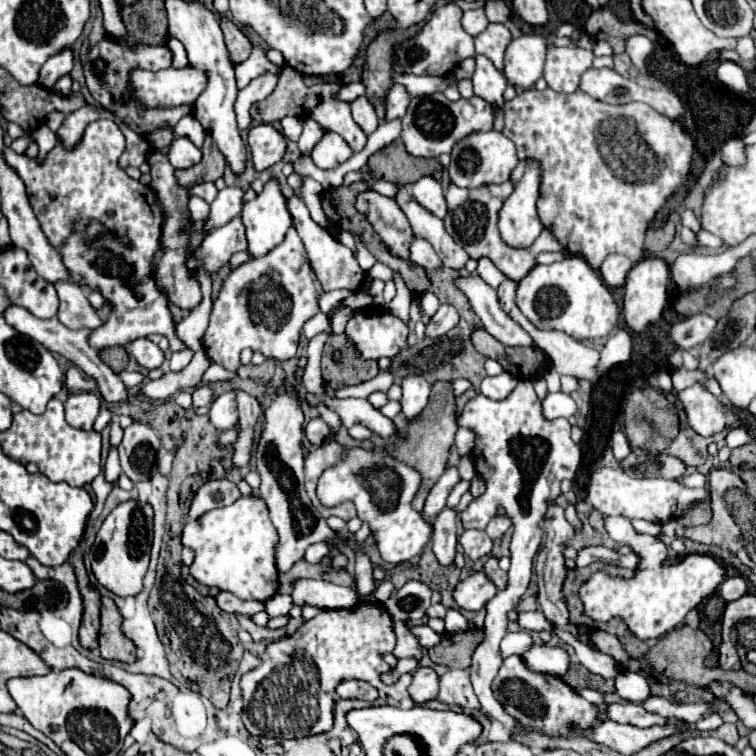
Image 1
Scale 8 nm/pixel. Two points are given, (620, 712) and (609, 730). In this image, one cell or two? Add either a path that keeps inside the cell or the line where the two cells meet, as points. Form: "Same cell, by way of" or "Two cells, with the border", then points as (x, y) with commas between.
Two cells, with the border (610, 720), (622, 724), (636, 725), (637, 727), (642, 728), (676, 724), (681, 722)

